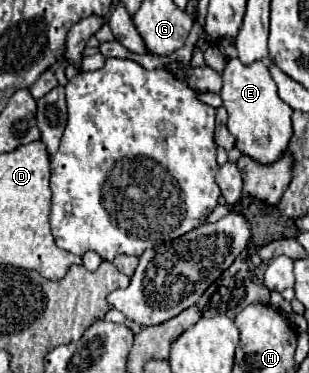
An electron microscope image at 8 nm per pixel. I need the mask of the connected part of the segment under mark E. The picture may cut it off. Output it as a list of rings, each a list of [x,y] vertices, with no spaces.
[[[230,59],[222,73],[222,81],[220,97],[228,111],[228,131],[236,139],[236,149],[262,165],[278,161],[292,137],[292,109],[278,97],[276,83],[272,81],[268,67],[262,61],[242,65],[238,59]]]

